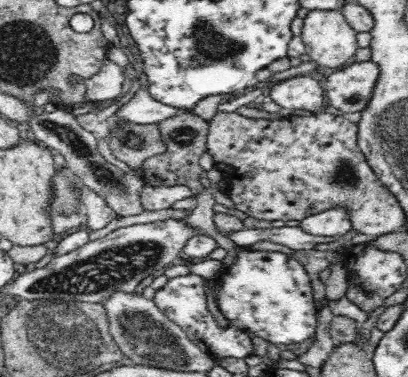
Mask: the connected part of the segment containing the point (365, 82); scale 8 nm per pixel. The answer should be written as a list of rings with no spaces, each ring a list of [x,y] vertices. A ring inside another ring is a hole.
[[[371,61],[348,63],[326,72],[327,102],[336,111],[361,112],[379,78],[378,66]]]

